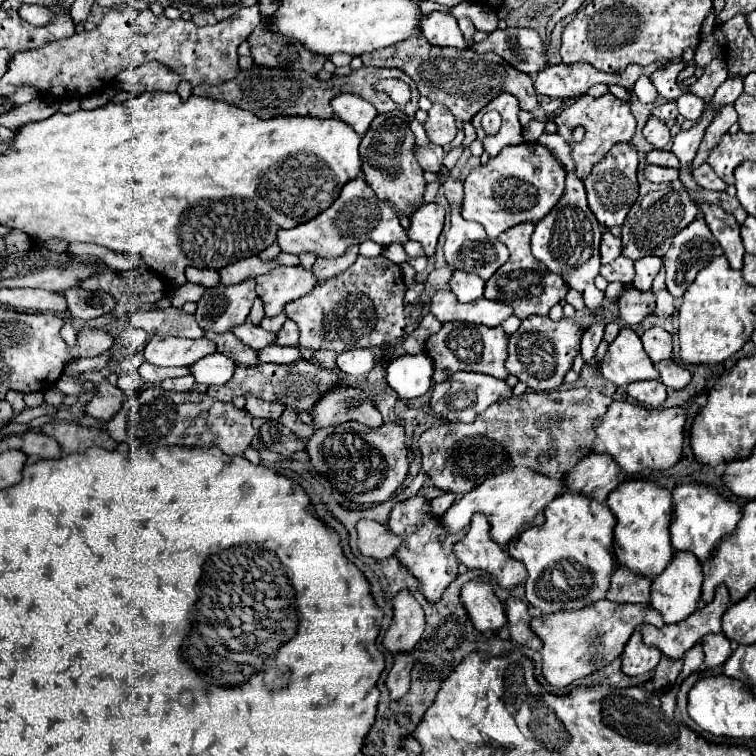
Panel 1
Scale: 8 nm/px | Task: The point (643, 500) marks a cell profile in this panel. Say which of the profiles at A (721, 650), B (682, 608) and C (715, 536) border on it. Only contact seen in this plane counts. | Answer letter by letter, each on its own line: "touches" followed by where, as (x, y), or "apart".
A: apart
B: touches (666, 566)
C: touches (669, 523)

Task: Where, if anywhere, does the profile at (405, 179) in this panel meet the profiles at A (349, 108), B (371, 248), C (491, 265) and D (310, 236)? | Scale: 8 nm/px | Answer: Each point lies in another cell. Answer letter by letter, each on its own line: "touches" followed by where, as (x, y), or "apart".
A: touches (370, 123)
B: apart
C: apart
D: touches (378, 196)

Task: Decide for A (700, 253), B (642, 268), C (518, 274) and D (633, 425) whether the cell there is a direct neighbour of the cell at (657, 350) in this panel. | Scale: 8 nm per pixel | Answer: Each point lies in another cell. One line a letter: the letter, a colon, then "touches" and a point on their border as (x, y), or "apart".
A: apart
B: apart
C: apart
D: apart

